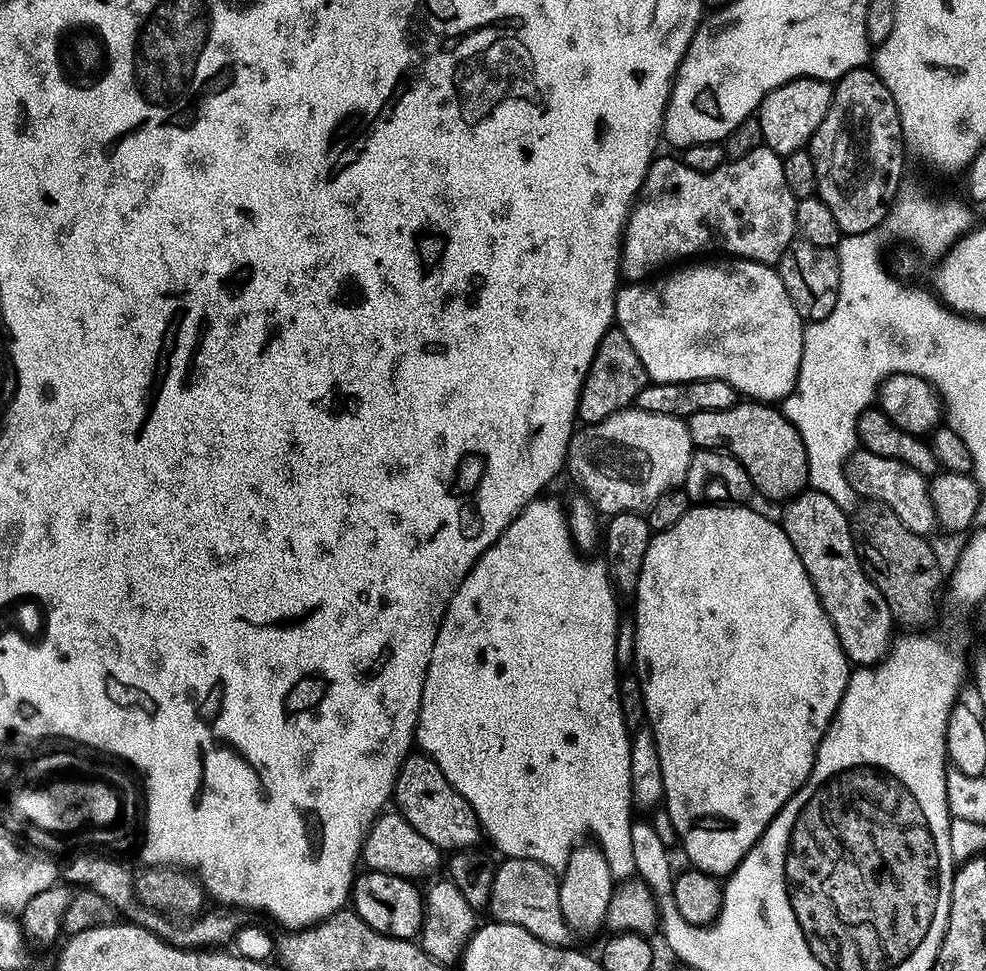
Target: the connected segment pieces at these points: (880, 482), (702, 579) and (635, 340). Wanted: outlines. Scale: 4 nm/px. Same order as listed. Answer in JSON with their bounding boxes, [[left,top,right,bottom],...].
[[844,450,937,538],[634,506,850,878],[615,258,806,402]]

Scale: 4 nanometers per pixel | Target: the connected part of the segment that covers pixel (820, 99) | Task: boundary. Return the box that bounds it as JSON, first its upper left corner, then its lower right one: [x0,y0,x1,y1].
[758,76,833,158]

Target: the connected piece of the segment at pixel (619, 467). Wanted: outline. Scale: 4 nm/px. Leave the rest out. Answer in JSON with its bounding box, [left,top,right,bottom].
[566,406,693,517]

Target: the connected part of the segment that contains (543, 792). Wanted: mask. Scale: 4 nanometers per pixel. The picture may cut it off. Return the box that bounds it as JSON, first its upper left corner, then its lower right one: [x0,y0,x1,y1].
[416,498,634,878]

